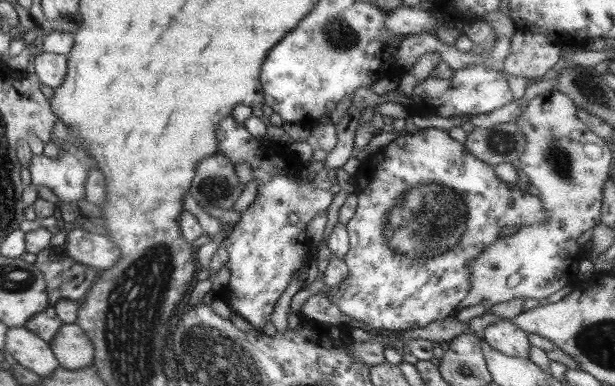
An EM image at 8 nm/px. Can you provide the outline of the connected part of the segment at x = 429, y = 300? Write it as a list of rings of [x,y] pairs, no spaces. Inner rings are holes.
[[[417,128],[411,134],[401,135],[391,140],[386,146],[380,147],[376,152],[368,154],[359,162],[359,166],[353,175],[354,193],[357,197],[357,206],[353,216],[345,224],[349,239],[349,248],[343,261],[347,266],[347,275],[344,282],[338,287],[326,292],[326,298],[336,305],[340,313],[362,321],[371,327],[372,331],[386,330],[390,332],[406,331],[428,326],[429,323],[448,317],[451,311],[464,300],[468,294],[468,264],[487,249],[488,245],[494,243],[502,227],[519,227],[520,225],[538,225],[545,221],[543,203],[540,198],[522,192],[514,185],[500,181],[494,173],[493,166],[476,159],[470,155],[462,142],[457,142],[448,136],[448,131],[436,128]]]

